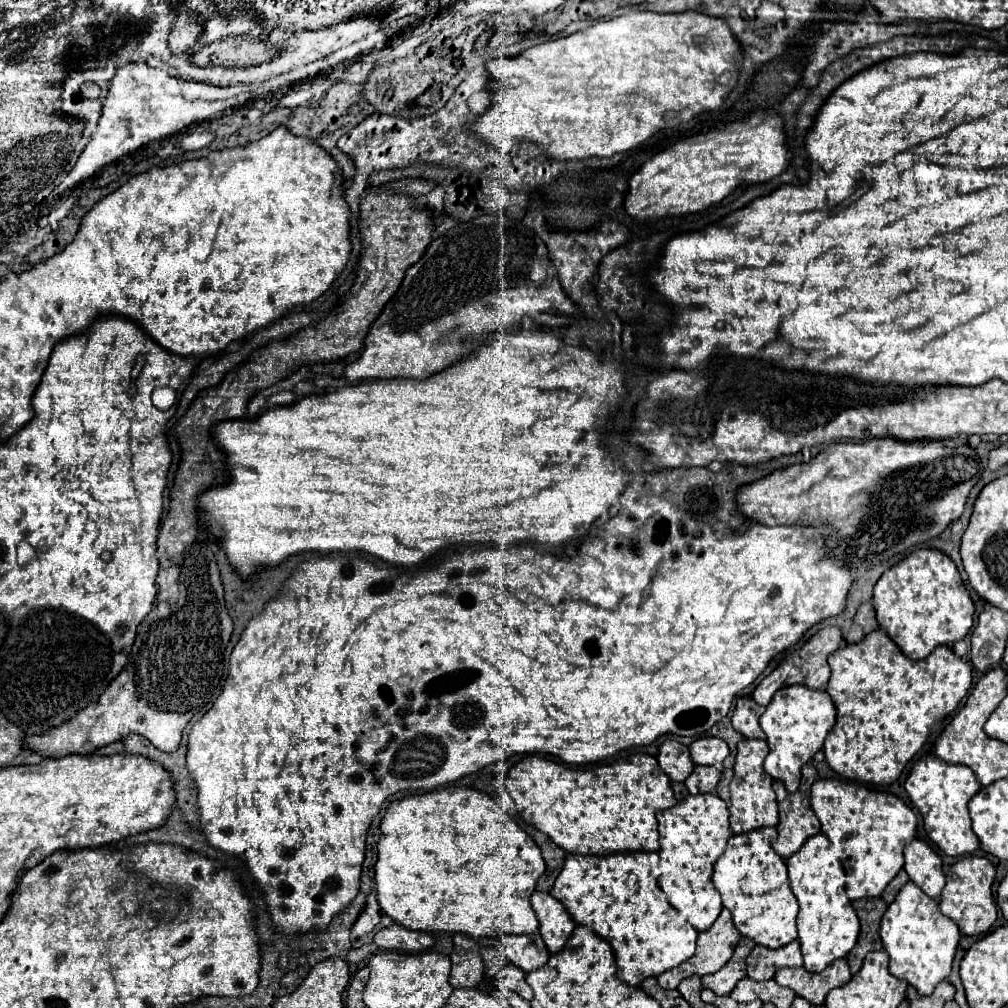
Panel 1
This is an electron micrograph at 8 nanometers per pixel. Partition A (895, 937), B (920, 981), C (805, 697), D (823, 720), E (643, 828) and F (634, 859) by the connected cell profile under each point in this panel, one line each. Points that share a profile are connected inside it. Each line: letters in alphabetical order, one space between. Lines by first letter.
A B
C D
E
F

